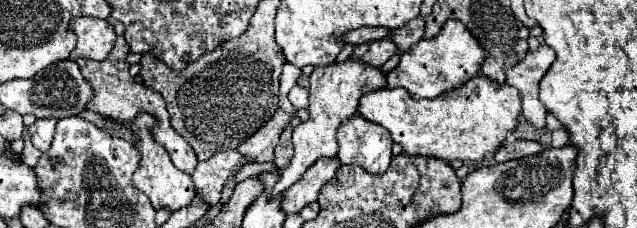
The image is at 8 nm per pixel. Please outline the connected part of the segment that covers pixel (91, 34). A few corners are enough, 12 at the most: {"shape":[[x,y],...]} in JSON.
{"shape":[[76,17],[78,45],[70,59],[102,61],[114,47],[114,27],[104,19]]}

